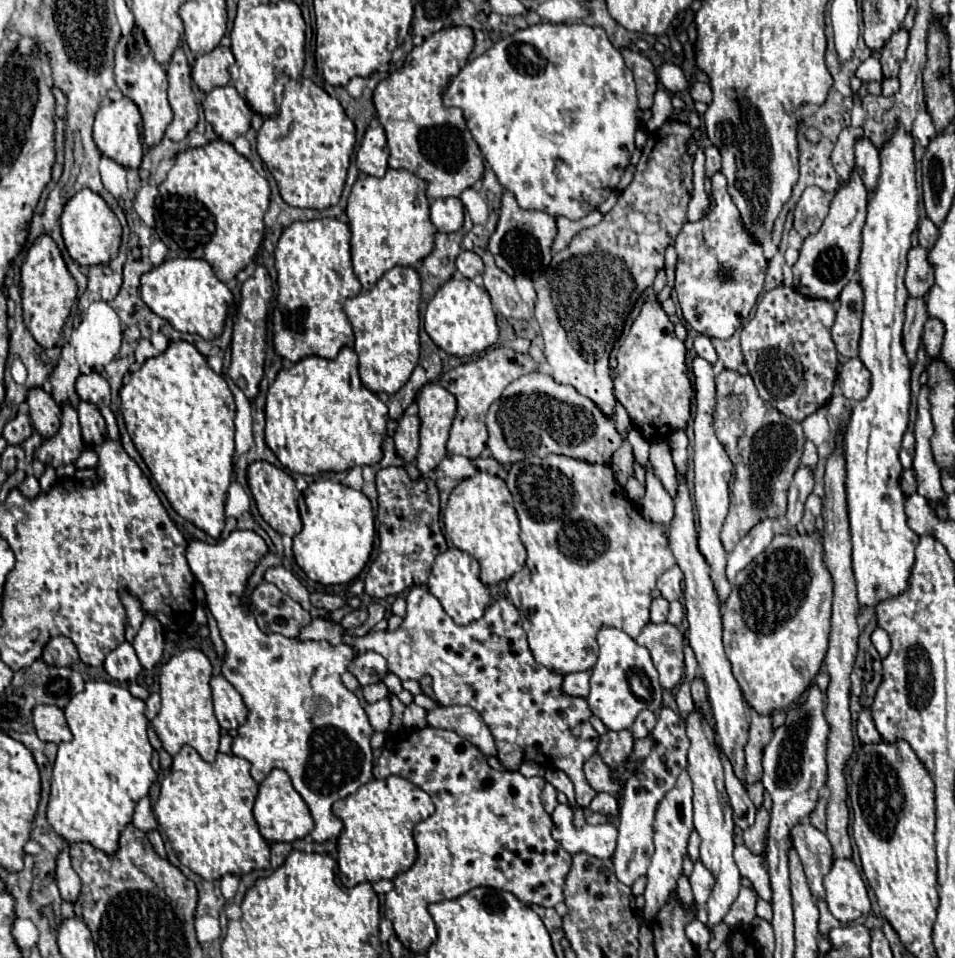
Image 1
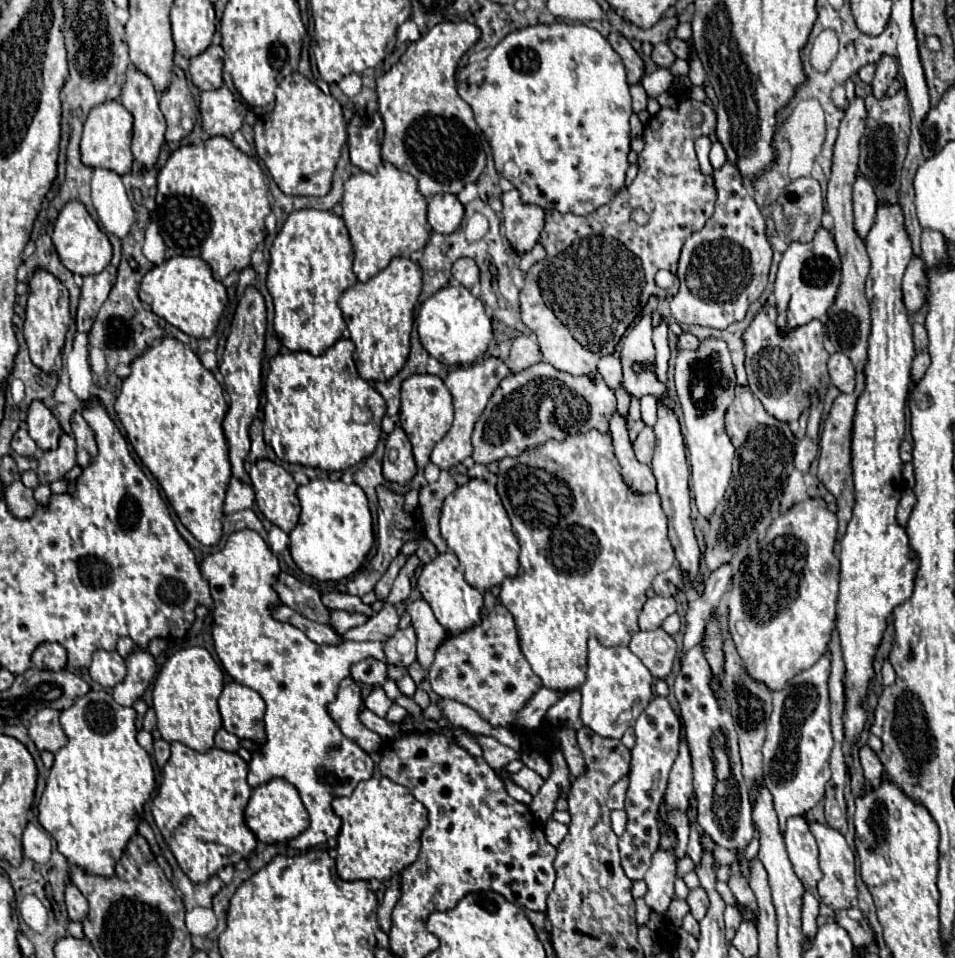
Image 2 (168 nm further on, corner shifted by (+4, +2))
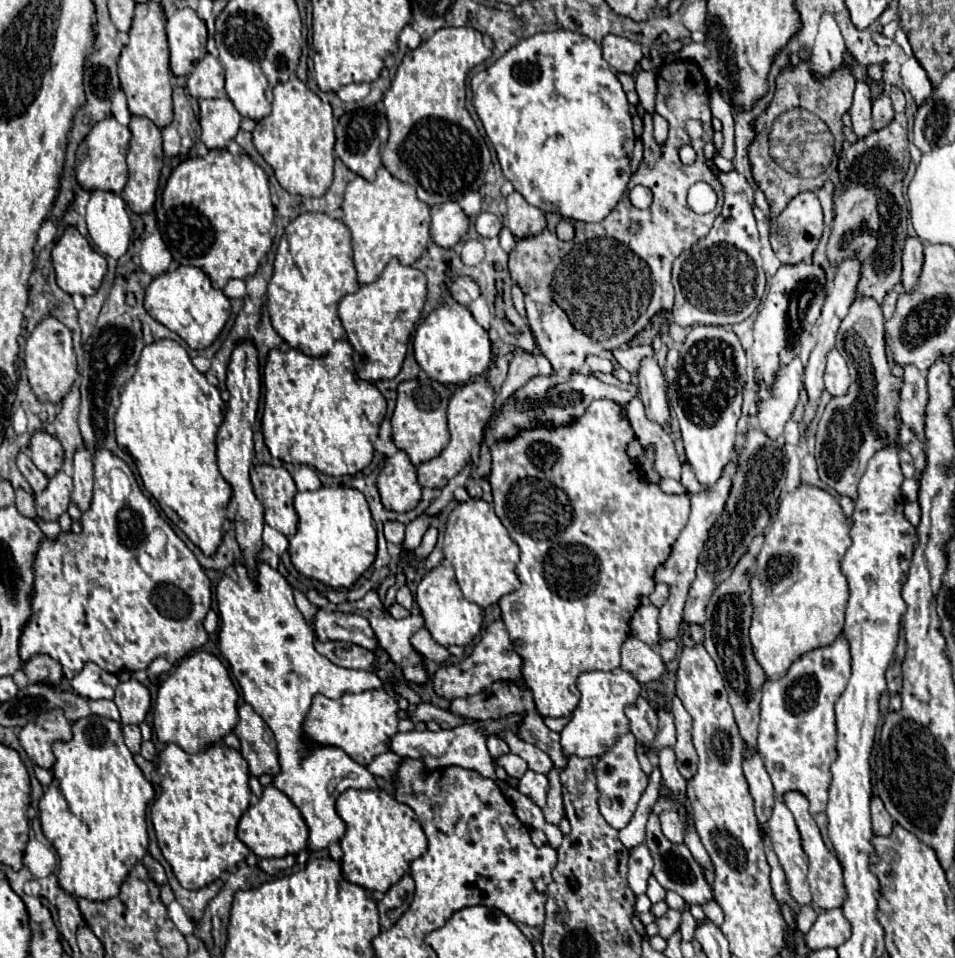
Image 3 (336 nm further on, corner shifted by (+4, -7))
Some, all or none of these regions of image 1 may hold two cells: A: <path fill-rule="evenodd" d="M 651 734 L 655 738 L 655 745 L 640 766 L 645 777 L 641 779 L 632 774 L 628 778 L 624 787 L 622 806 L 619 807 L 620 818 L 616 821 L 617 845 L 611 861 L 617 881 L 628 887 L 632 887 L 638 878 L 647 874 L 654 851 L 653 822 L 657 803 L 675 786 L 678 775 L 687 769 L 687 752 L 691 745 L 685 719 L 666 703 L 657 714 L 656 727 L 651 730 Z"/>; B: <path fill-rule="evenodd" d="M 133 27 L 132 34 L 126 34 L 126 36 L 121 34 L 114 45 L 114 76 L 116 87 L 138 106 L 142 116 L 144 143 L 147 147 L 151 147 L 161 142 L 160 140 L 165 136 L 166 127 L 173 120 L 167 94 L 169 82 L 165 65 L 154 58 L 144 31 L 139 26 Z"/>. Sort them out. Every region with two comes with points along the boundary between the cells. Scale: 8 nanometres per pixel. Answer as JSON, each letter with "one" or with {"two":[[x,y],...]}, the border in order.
{"A":"one","B":"one"}

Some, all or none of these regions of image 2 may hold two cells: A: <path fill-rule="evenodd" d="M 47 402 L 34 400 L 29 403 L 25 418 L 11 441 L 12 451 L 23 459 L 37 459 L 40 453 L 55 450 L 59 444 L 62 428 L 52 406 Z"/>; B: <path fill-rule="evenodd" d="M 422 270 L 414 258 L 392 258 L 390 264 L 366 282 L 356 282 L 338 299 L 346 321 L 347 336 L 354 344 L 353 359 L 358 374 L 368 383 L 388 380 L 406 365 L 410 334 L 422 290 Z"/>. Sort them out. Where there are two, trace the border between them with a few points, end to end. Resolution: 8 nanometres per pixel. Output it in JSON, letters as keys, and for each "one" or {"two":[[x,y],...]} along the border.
{"A":{"two":[[23,420],[29,437],[40,452]]},"B":"one"}

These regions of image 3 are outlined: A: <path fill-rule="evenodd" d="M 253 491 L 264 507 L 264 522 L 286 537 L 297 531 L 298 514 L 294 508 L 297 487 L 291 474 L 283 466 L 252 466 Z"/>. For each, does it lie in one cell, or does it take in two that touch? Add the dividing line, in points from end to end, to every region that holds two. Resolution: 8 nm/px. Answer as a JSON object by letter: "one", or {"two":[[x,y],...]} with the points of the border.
{"A":"one"}

